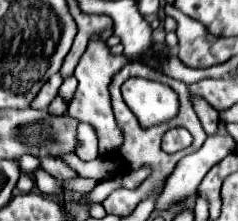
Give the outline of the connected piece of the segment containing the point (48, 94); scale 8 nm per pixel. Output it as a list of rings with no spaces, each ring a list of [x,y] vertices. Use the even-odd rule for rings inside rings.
[[[59,74],[51,76],[51,80],[41,88],[39,96],[33,100],[33,104],[31,104],[31,106],[37,106],[39,110],[47,108],[47,106],[51,104],[51,100],[57,96],[57,90],[59,90],[59,86],[61,86],[61,84],[63,84],[63,78],[61,78]]]

